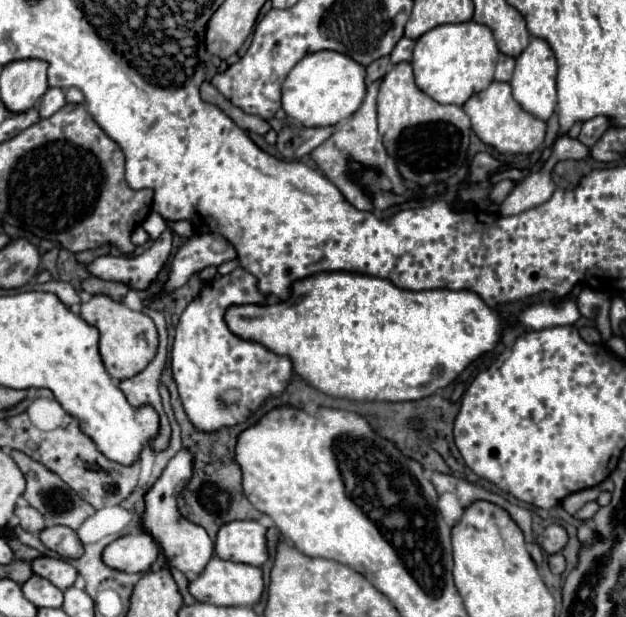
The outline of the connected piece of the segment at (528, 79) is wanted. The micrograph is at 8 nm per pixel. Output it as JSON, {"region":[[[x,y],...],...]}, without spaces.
{"region":[[[532,37],[530,39],[530,45],[516,59],[514,77],[510,81],[514,99],[526,111],[534,113],[538,119],[544,119],[544,121],[548,121],[550,115],[556,109],[556,69],[558,69],[556,57],[554,57],[554,51],[550,49],[550,45],[546,45],[546,41],[542,41],[540,37]]]}

